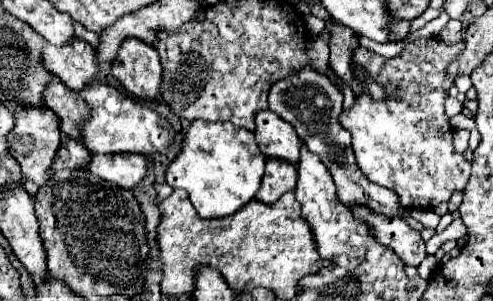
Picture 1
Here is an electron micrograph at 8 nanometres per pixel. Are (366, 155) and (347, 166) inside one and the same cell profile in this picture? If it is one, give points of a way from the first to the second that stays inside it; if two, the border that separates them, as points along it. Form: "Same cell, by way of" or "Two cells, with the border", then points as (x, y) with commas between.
Two cells, with the border (342, 124), (347, 131), (351, 132), (353, 151), (355, 152), (355, 159), (359, 169), (363, 170), (363, 173), (374, 184), (382, 185), (388, 189)

